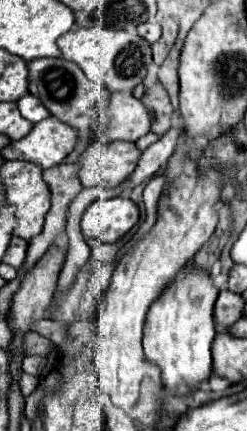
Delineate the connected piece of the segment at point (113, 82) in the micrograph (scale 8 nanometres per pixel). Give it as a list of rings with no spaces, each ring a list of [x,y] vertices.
[[[86,27],[72,29],[58,39],[62,57],[80,65],[86,75],[96,75],[104,81],[106,89],[112,91],[132,91],[138,83],[144,81],[148,65],[152,63],[150,45],[136,33],[116,31],[106,27]]]

